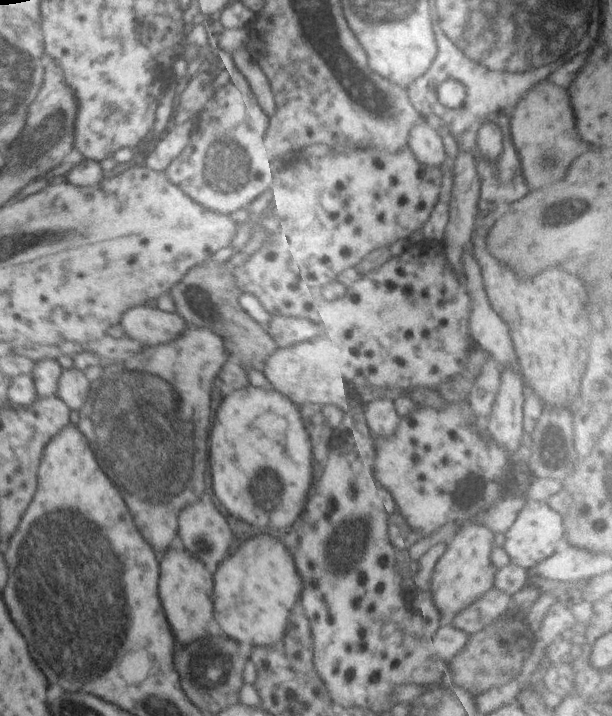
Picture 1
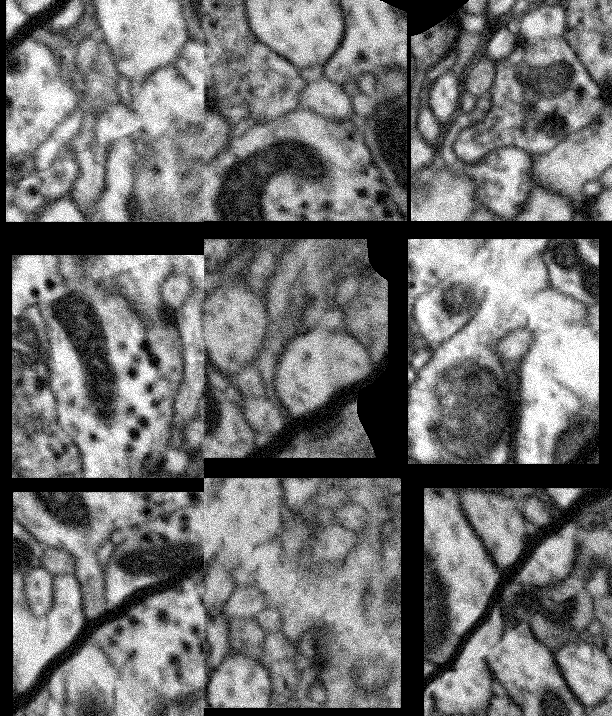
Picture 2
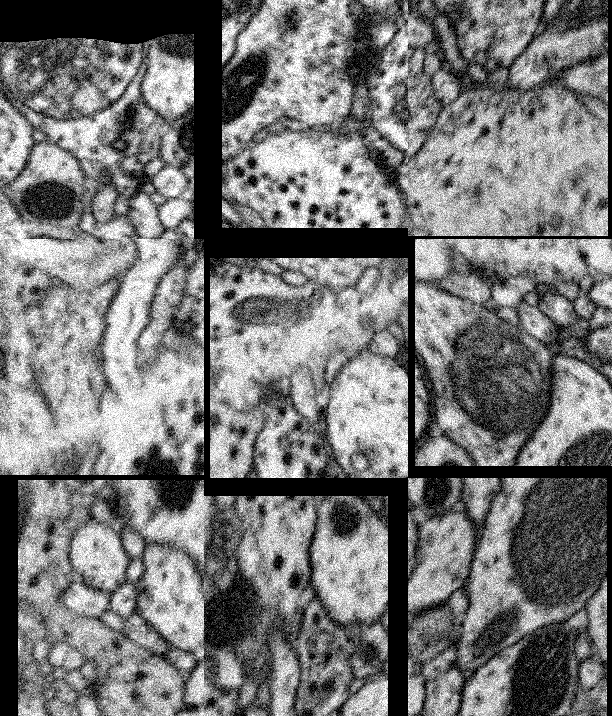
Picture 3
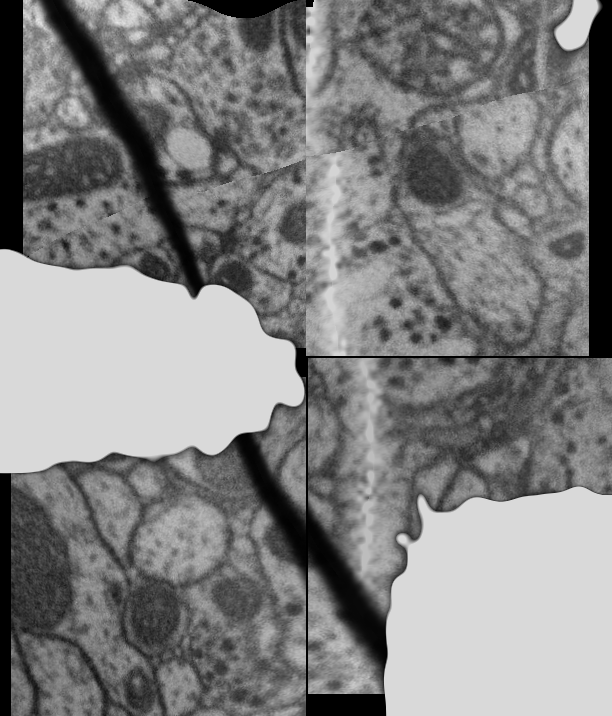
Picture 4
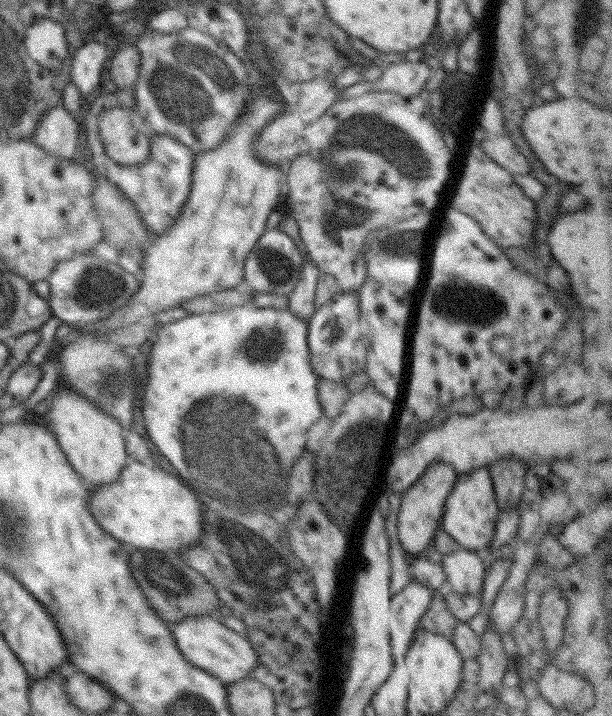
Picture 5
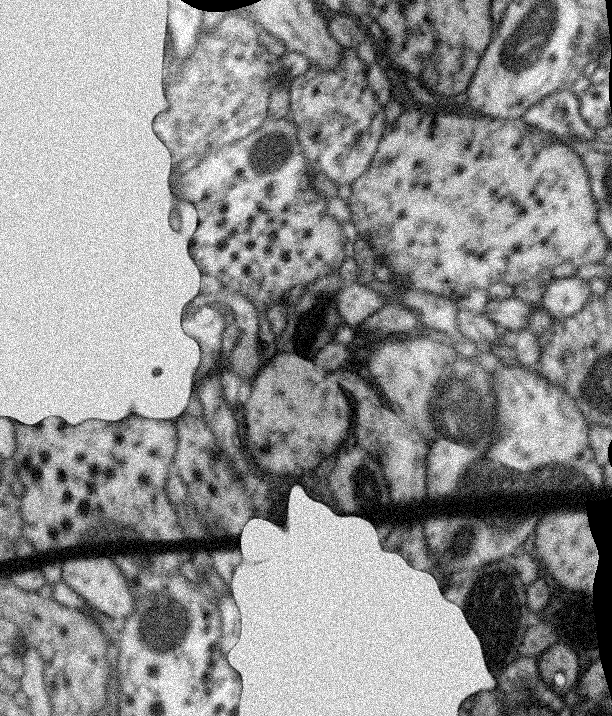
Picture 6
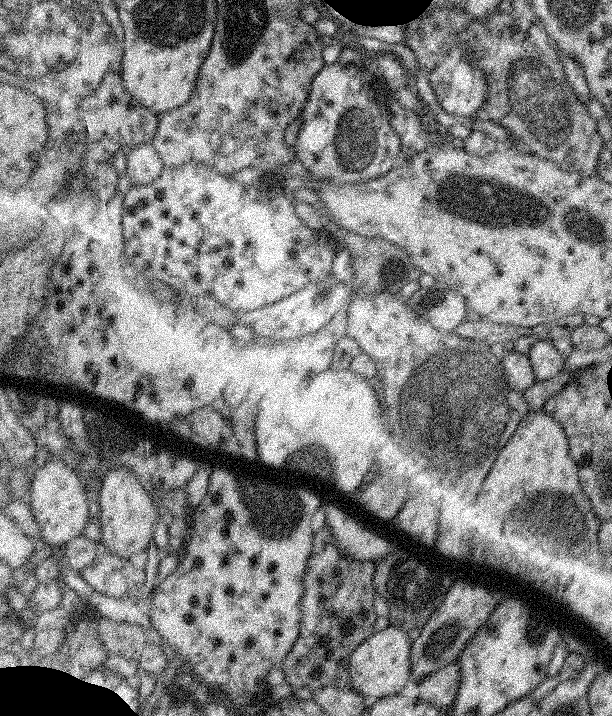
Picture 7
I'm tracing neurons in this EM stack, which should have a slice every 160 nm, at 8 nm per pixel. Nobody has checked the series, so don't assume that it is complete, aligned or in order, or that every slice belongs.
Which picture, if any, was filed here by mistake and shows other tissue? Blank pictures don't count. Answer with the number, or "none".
none

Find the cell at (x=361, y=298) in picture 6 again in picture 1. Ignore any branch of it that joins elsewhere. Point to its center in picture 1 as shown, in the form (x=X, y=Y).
(x=148, y=327)

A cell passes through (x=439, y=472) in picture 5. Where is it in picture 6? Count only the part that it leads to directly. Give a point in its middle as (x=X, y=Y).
(x=94, y=576)

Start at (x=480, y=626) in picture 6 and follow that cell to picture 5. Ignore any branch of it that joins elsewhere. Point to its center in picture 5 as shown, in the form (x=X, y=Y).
(x=21, y=621)

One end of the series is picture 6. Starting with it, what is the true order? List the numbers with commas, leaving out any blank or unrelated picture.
6, 3, 1, 7, 4, 2, 5

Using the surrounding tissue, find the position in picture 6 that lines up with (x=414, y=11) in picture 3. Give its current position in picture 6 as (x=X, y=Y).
(x=354, y=16)

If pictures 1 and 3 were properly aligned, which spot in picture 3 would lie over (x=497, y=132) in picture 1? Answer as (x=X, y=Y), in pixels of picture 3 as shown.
(x=105, y=168)

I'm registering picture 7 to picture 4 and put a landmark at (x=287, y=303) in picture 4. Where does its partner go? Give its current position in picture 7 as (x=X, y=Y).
(x=260, y=334)

